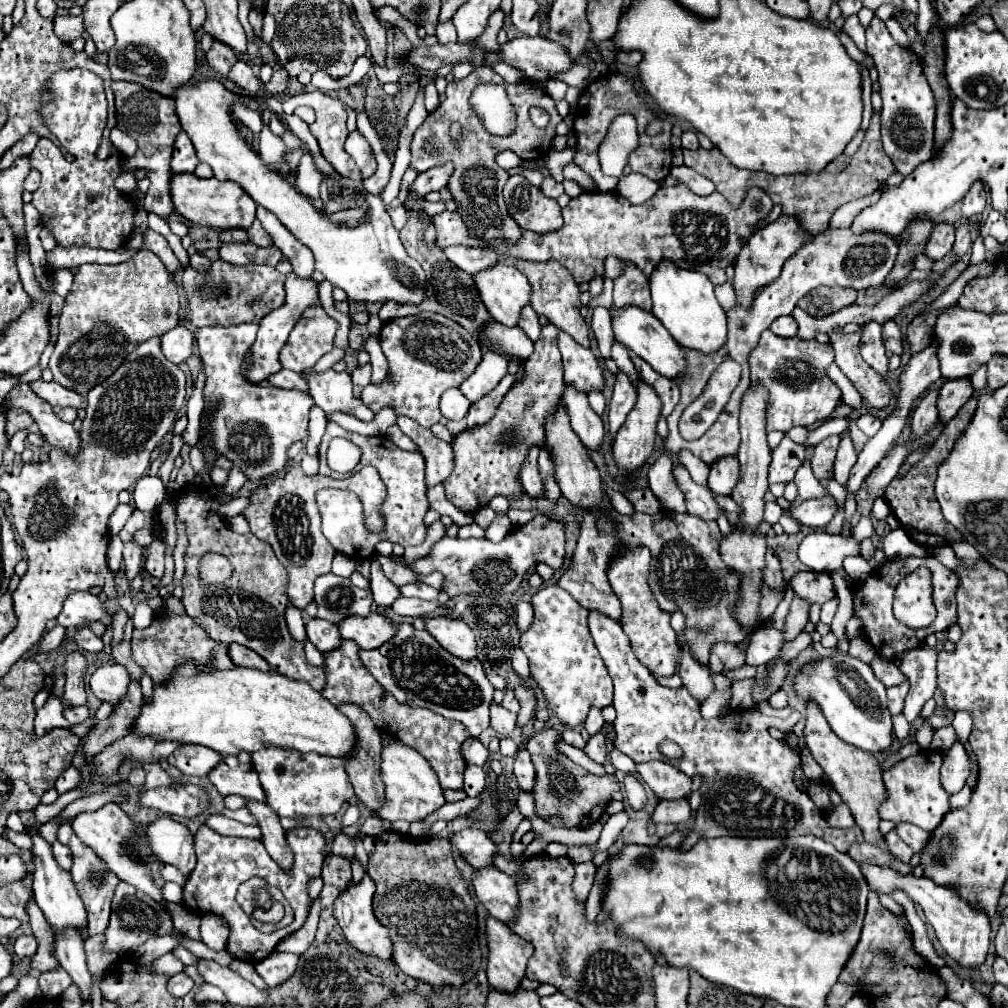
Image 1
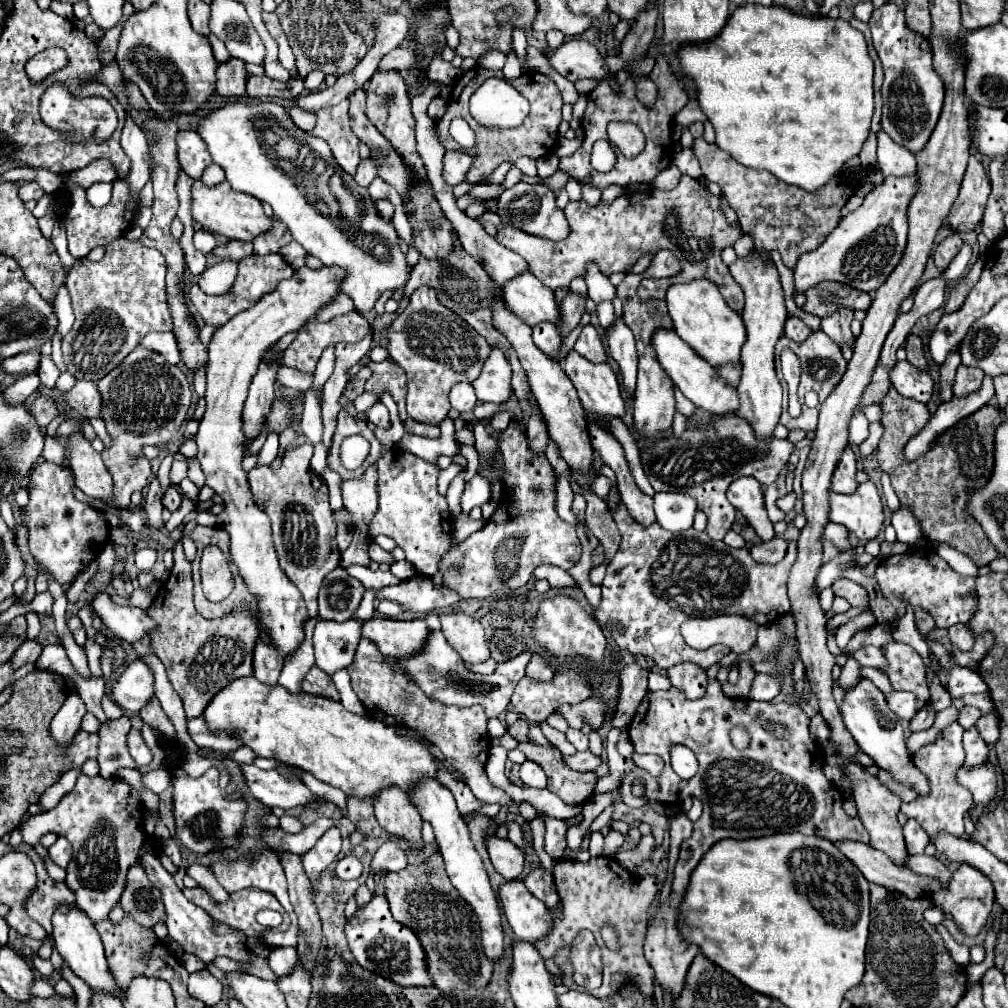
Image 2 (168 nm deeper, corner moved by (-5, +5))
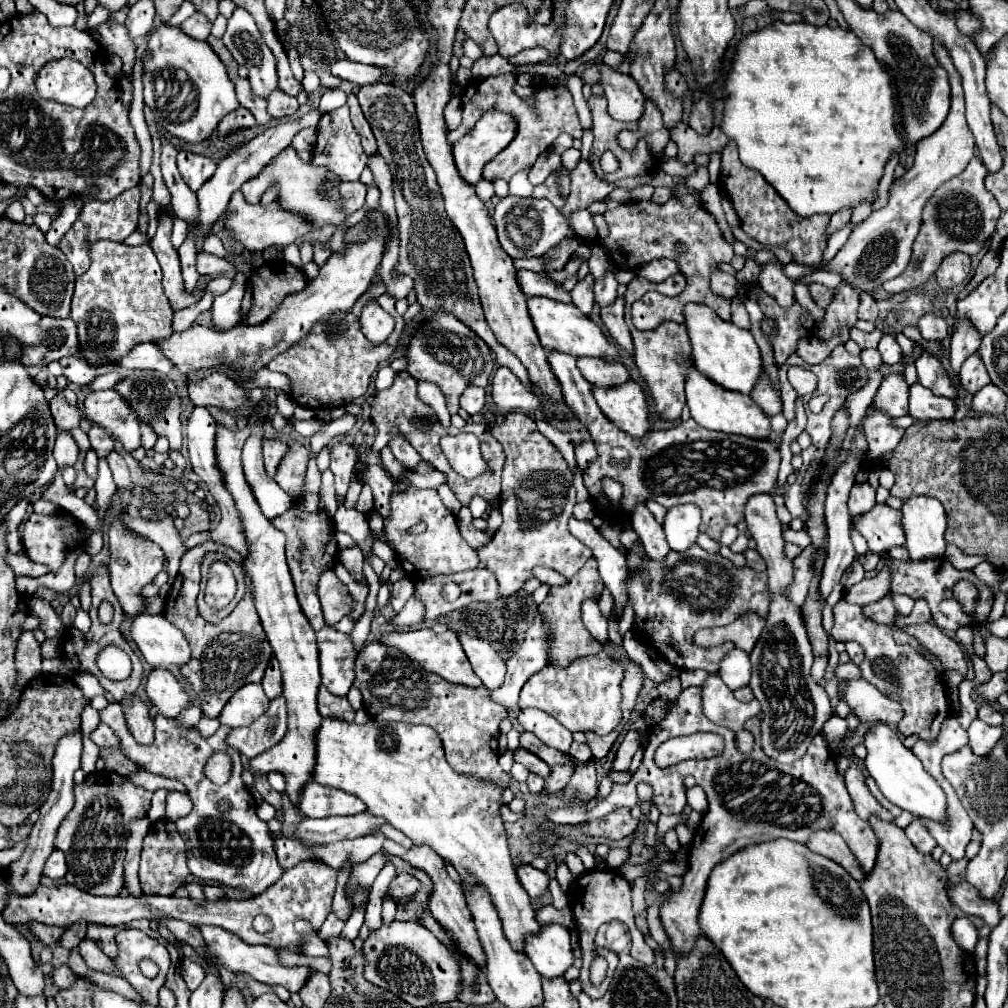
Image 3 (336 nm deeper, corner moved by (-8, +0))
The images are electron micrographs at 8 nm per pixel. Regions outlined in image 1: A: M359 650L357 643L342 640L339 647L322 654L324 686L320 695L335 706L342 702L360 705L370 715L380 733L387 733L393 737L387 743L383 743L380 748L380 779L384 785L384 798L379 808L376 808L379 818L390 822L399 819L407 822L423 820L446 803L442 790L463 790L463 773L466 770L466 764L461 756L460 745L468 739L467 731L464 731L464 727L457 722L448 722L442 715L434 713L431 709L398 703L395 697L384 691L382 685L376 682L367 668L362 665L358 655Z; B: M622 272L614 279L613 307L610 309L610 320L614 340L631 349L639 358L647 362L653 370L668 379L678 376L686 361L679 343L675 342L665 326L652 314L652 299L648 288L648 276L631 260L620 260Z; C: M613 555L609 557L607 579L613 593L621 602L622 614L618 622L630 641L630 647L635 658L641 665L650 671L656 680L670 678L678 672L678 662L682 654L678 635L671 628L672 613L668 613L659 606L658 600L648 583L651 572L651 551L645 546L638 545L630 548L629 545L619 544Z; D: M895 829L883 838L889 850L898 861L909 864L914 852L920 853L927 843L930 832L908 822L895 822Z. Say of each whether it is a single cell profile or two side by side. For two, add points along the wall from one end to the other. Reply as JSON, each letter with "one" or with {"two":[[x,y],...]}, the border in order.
{"A":{"two":[[393,738],[398,738],[409,744],[424,758],[436,774],[442,789]]},"B":{"two":[[613,306],[632,304],[638,305],[650,312]]},"C":"one","D":{"two":[[894,830],[903,841],[913,852]]}}

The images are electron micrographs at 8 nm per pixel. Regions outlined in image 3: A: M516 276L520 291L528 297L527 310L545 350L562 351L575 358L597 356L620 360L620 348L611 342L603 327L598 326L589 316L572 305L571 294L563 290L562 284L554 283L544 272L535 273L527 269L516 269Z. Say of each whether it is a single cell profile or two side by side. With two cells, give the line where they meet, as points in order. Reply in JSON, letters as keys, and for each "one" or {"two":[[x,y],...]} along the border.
{"A":{"two":[[528,298],[532,295],[539,295],[571,302]]}}

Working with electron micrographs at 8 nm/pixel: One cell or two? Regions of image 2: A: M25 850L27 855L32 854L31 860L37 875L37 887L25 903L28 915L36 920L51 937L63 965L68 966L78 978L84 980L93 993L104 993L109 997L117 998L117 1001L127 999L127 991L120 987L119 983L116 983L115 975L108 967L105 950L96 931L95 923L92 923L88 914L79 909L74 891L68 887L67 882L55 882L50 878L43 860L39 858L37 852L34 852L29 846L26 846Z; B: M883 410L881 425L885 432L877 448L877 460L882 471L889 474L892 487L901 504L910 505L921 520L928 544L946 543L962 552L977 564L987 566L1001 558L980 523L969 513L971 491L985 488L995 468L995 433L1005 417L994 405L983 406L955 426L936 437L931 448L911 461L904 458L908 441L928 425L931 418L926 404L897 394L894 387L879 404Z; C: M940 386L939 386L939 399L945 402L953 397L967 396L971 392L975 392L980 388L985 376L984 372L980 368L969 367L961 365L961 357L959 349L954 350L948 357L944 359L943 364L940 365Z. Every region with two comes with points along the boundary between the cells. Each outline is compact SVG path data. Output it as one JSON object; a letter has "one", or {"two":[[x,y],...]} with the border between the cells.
{"A":{"two":[[77,907],[62,904],[51,915],[52,930],[50,935]]},"B":"one","C":{"two":[[960,364],[954,374],[953,396]]}}

